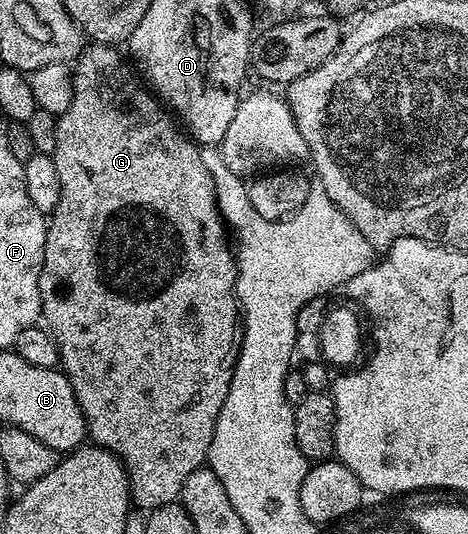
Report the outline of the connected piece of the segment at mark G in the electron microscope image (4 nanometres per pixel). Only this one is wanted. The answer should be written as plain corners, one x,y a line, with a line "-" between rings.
89,42
72,67
74,101
70,101
70,109
57,118
56,151
51,155
58,169
60,192
58,205
48,219
44,264
40,274
40,302
46,330
56,343
59,366
70,381
74,397
84,414
87,438
95,446
104,447
120,458
124,472
128,474
131,502
135,506
137,503
141,507
137,508
147,513
167,503
177,502
186,477
207,464
218,413
226,401
226,393
230,393
232,369
242,342
242,312
234,294
238,259
233,248
232,251
228,248
228,239
224,236
226,224
216,203
214,181
210,173
206,173
206,164
202,162
200,147
181,130
165,104
137,78
125,56
116,51
119,50
107,43

